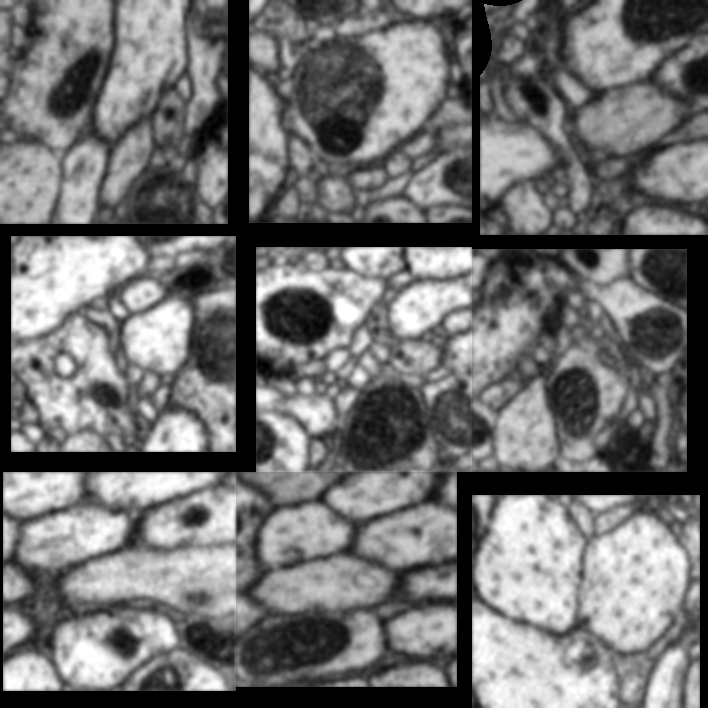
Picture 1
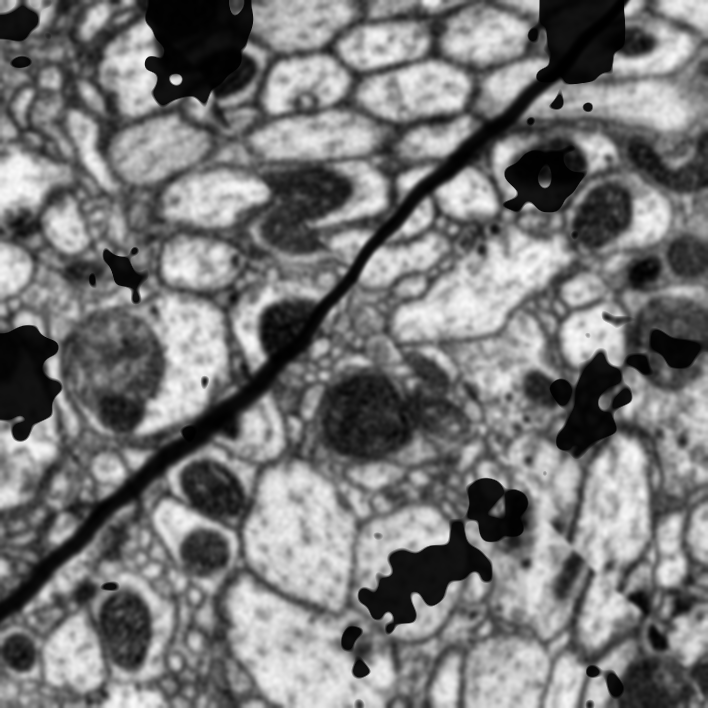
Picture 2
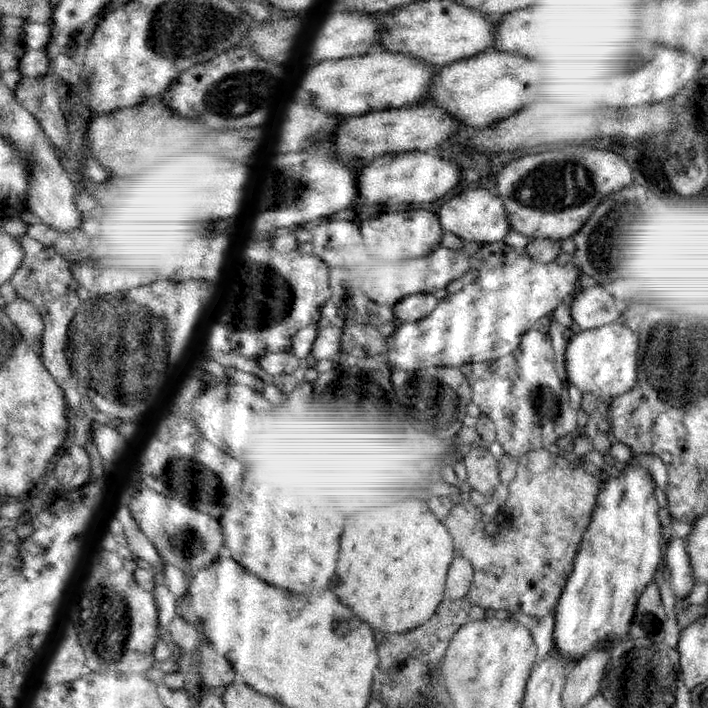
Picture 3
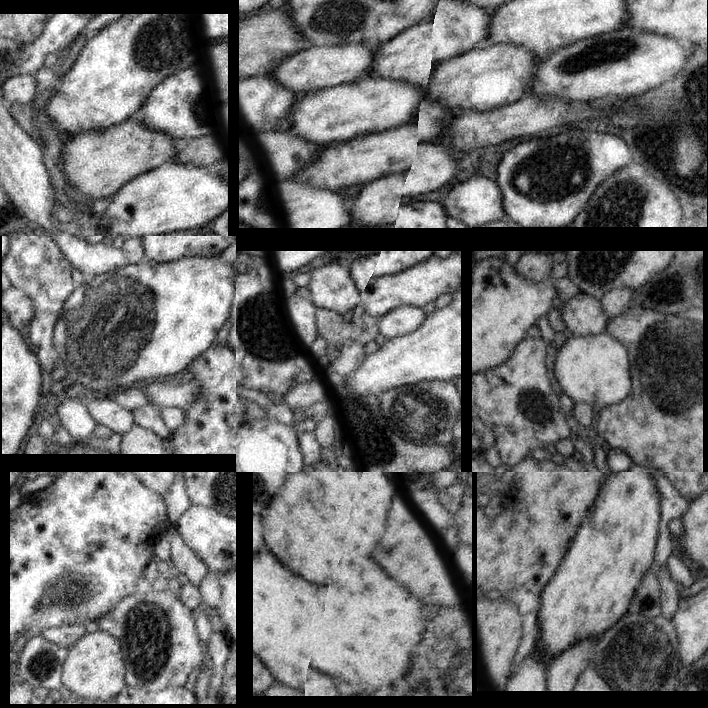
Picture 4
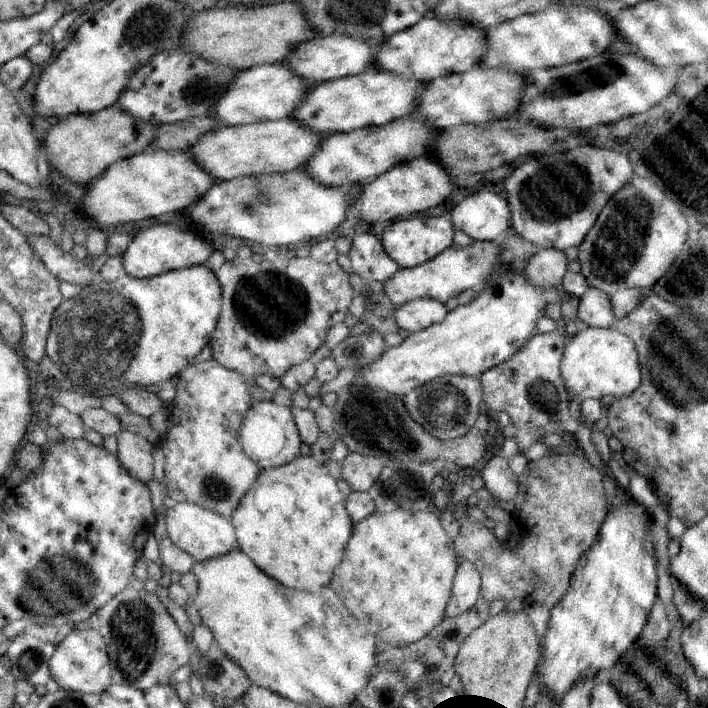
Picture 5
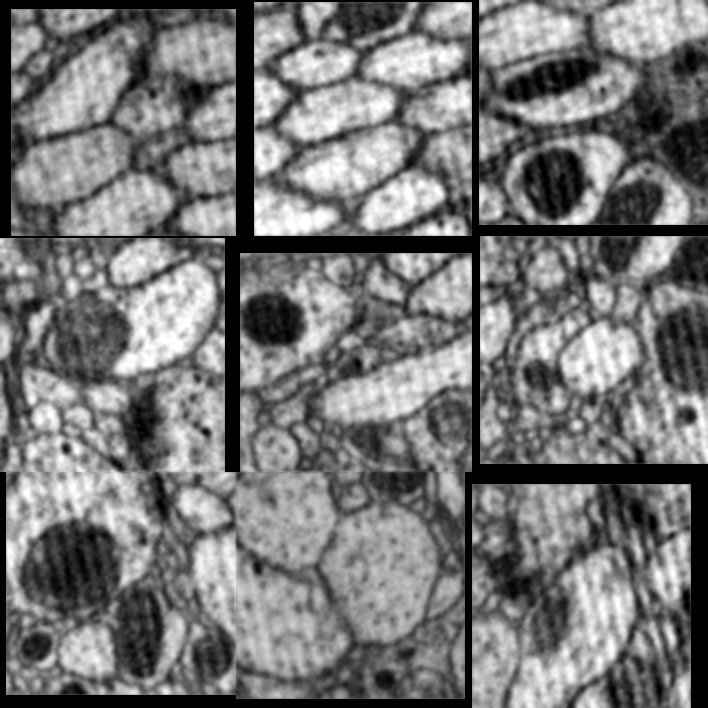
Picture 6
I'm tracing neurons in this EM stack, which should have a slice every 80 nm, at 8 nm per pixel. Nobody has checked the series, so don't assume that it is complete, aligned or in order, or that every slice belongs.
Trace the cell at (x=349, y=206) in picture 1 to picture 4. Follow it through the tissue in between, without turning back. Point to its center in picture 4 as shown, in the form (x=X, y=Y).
(x=77, y=417)

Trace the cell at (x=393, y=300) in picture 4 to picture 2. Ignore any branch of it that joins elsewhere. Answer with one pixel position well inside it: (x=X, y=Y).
(x=381, y=265)

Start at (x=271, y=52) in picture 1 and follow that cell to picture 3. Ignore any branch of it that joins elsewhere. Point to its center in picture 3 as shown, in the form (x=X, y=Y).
(x=30, y=321)

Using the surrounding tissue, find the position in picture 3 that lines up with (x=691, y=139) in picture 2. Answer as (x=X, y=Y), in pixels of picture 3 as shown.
(x=703, y=158)

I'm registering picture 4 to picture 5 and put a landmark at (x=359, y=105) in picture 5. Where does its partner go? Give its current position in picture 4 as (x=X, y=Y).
(x=337, y=117)

